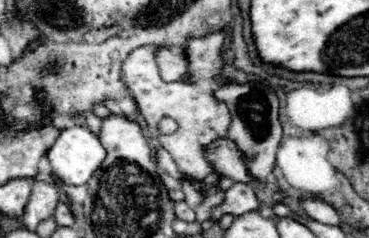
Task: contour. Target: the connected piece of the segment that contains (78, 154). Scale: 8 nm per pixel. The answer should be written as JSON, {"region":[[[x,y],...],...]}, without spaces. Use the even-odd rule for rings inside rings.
{"region":[[[72,126],[62,130],[48,150],[54,176],[66,186],[86,184],[100,168],[104,156],[106,150],[102,148],[98,136],[94,136],[86,126]]]}

